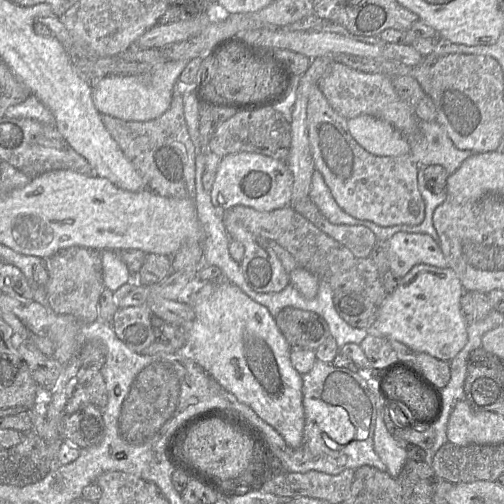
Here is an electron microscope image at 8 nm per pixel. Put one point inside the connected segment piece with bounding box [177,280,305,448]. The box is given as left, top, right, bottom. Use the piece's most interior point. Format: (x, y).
(236, 340)

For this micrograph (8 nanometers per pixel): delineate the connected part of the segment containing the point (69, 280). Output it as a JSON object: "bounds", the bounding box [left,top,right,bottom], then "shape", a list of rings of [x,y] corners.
{"bounds":[45,246,105,323],"shape":[[[72,246],[63,249],[49,259],[49,279],[45,285],[51,309],[60,315],[72,315],[82,322],[92,323],[99,316],[99,299],[105,288],[101,251]]]}

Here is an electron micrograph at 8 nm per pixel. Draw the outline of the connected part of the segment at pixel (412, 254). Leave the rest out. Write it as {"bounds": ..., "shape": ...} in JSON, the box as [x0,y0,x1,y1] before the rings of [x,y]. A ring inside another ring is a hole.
{"bounds":[388,233,448,278],"shape":[[[395,233],[388,240],[388,259],[390,270],[400,278],[418,264],[448,267],[439,243],[423,233]]]}

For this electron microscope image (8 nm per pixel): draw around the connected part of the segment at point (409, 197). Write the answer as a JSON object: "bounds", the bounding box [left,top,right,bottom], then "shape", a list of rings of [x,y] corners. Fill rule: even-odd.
{"bounds":[307,85,425,227],"shape":[[[318,85],[311,86],[307,104],[307,127],[314,166],[323,176],[337,204],[350,216],[383,227],[421,224],[425,217],[425,204],[417,183],[419,165],[415,163],[412,155],[409,153],[388,157],[367,152],[351,136],[347,120],[330,106]]]}

